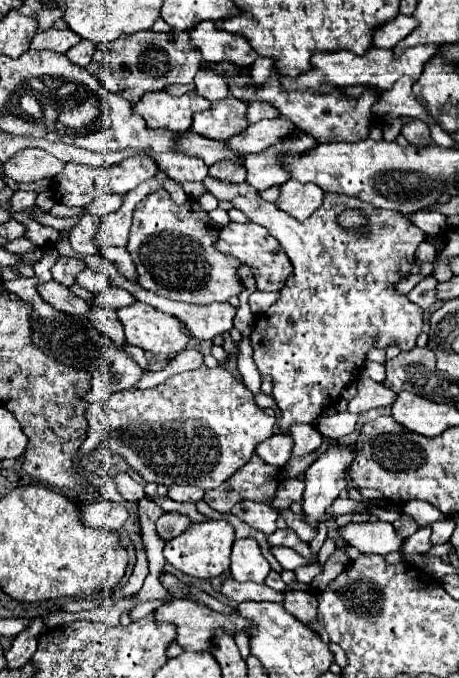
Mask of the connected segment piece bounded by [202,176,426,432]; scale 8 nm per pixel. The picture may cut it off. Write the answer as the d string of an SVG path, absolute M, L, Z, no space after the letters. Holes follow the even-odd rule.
M206 176L202 184L218 200L232 202L232 206L242 210L252 222L266 226L268 232L280 242L294 268L284 288L278 292L280 298L264 314L256 316L258 324L250 334L258 372L260 376L272 378L274 400L282 410L282 424L278 428L280 432L288 432L288 426L294 422L314 424L314 420L326 408L334 406L340 400L342 388L356 380L366 354L374 346L386 348L388 344L398 344L402 350L416 346L416 338L424 330L424 310L410 302L406 294L396 290L396 284L406 278L416 264L414 252L418 244L426 240L426 234L418 226L410 224L410 218L402 216L402 212L370 208L370 204L362 204L362 200L350 196L326 194L322 208L318 208L308 220L298 222L290 214L282 212L276 204L266 202L260 192L250 188L246 182L222 184L222 180ZM346 210L360 210L366 218L366 224L360 230L342 228L336 220Z

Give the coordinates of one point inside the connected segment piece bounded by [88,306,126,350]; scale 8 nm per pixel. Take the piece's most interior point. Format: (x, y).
(105, 319)

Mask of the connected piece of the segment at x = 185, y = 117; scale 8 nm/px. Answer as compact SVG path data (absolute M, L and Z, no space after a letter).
M148 92L138 100L134 112L146 120L148 128L168 128L186 132L192 126L192 116L210 108L210 102L196 92L170 96L166 92Z

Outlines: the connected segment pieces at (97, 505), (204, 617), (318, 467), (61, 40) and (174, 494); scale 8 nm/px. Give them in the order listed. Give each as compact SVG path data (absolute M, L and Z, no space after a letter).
M100 500L80 508L80 522L84 526L98 526L108 530L120 530L126 522L128 512L122 504L112 500Z
M172 598L170 602L158 606L154 610L154 618L158 622L166 622L166 624L174 624L176 626L176 642L188 650L188 652L200 652L200 650L210 650L210 638L214 634L216 628L224 628L228 634L234 634L236 630L248 630L250 622L242 616L238 616L236 612L226 616L226 614L218 614L214 610L210 610L208 606L200 604L200 602L194 602L194 600L180 600L180 598Z
M354 446L328 448L308 470L306 470L306 490L302 496L302 516L306 524L320 524L322 516L330 504L346 488L344 470L354 460Z
M70 28L66 30L46 30L46 32L36 32L34 40L32 40L32 48L34 50L54 50L64 54L68 48L76 46L80 42L80 36L76 32L70 32Z
M186 484L186 486L170 486L168 496L172 500L178 500L178 502L198 502L198 500L202 500L204 492L198 486Z

